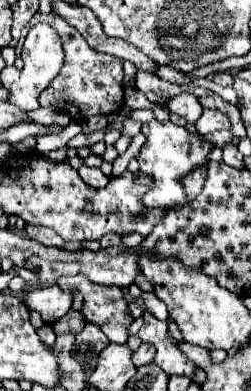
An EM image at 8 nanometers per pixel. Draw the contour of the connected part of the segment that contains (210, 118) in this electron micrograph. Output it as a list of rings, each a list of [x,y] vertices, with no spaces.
[[[203,110],[195,128],[203,136],[217,130],[229,130],[229,118],[225,118],[225,114],[221,114],[219,110]]]

